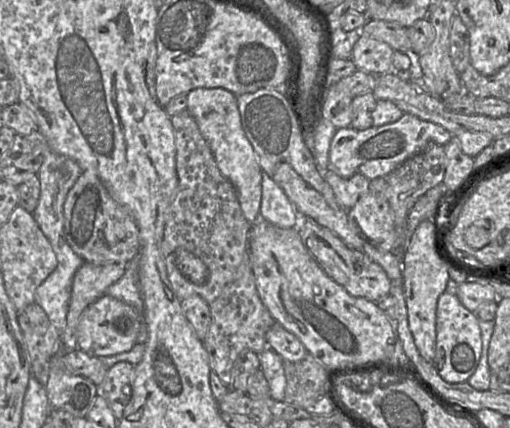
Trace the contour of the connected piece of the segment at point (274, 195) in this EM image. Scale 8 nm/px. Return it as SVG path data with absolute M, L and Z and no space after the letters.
M265 173L261 184L259 219L280 228L297 228L300 215L284 191Z

